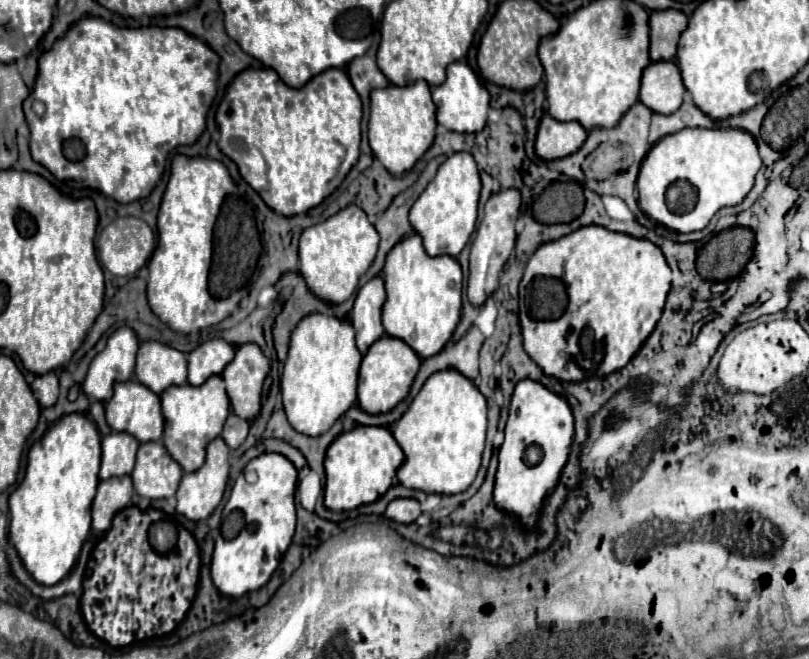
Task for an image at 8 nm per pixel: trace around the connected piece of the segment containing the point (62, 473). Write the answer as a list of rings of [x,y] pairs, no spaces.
[[[67,414],[53,424],[53,428],[29,450],[27,472],[19,488],[9,496],[9,542],[15,546],[25,570],[35,582],[53,586],[61,582],[73,568],[81,546],[91,530],[91,502],[99,484],[101,436],[95,424],[85,414]]]

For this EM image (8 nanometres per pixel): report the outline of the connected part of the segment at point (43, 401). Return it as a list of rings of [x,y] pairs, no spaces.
[[[47,372],[43,376],[37,376],[31,384],[31,390],[35,392],[35,398],[39,400],[41,408],[53,406],[59,396],[59,380],[57,380],[55,372]]]

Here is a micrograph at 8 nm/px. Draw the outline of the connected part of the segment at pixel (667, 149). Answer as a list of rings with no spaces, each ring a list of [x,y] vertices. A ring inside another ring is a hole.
[[[683,128],[659,140],[645,156],[637,178],[637,202],[649,218],[671,230],[703,230],[717,210],[743,202],[753,188],[759,168],[761,158],[749,132],[733,128]]]

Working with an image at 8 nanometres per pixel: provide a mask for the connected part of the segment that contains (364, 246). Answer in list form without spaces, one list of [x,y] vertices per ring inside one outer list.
[[[351,204],[323,224],[315,224],[303,230],[299,238],[299,274],[303,276],[303,280],[307,280],[307,288],[319,300],[325,300],[329,304],[341,304],[357,290],[359,278],[375,260],[377,246],[377,230],[367,220],[365,212],[359,206]]]

